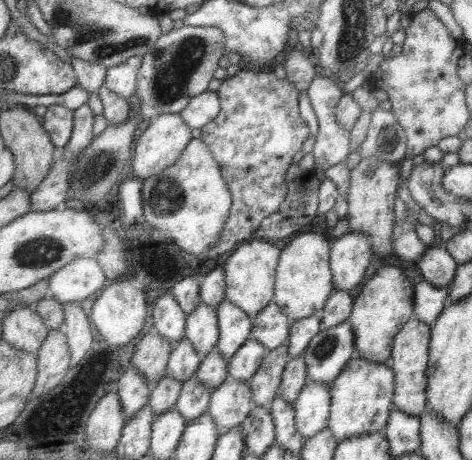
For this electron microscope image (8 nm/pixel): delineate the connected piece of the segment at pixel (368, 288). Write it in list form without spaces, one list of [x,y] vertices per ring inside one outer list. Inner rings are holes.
[[[391,264],[381,265],[365,282],[360,293],[353,298],[348,316],[354,348],[361,358],[374,363],[389,362],[394,335],[414,314],[413,295],[413,284],[407,281],[399,268]]]

